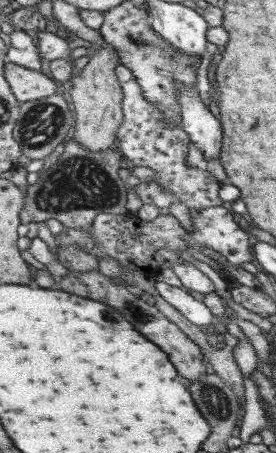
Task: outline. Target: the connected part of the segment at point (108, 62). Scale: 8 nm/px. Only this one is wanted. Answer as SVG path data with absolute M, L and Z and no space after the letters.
M112 44L97 47L89 64L80 72L75 71L71 99L77 112L73 138L86 150L104 152L118 145L121 128L125 122L125 87L122 86L118 67L122 64L120 50Z

